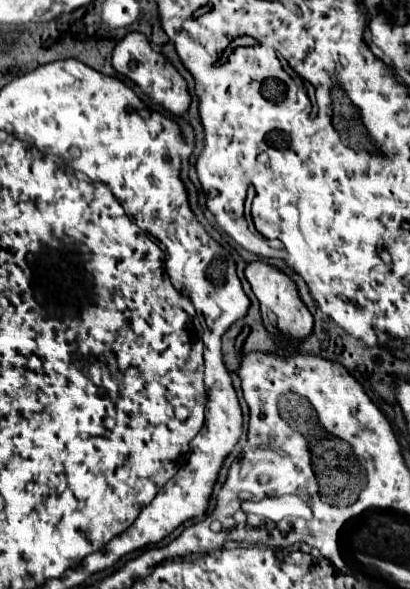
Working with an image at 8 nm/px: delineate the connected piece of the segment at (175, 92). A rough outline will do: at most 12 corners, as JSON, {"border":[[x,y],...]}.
{"border":[[139,33],[113,67],[173,115],[189,109],[185,79]]}

